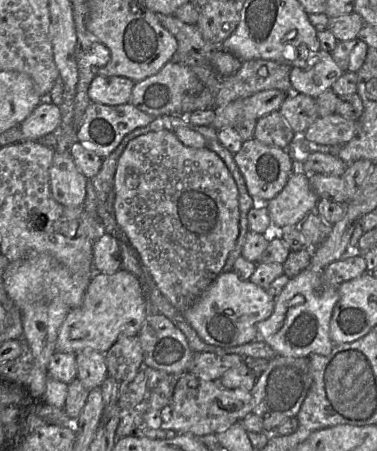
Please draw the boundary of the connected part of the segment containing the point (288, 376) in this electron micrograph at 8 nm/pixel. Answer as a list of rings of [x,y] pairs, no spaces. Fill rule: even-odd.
[[[275,355],[268,360],[265,370],[257,375],[250,391],[253,396],[253,411],[263,422],[264,432],[275,433],[286,419],[297,417],[301,405],[312,384],[309,359],[306,356]]]

